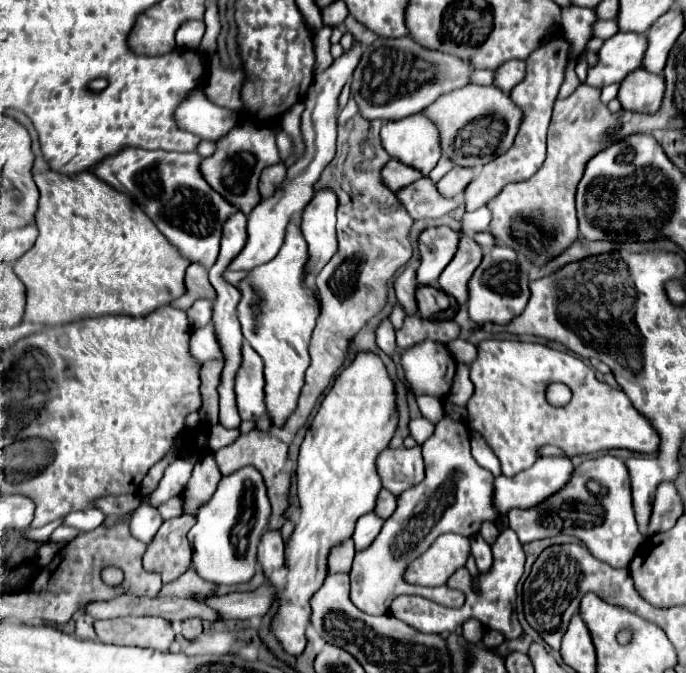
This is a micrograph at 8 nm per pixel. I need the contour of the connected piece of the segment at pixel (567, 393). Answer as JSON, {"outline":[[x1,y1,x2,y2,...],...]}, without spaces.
{"outline":[[551,384,547,388,547,400,553,406,563,406,565,402,569,402,569,398,571,398,571,390,565,384]]}

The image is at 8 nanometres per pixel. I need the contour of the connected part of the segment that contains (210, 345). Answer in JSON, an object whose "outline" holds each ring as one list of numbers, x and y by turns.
{"outline":[[209,322,203,328,195,328,191,334,191,354,199,360,199,362,207,362,207,360,225,360,223,350,219,346,219,340,215,336,215,328,213,322]]}

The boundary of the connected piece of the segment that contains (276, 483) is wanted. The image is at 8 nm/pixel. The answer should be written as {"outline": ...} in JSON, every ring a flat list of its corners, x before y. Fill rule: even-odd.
{"outline":[[251,430,247,434,243,434,235,444,229,444,221,450,213,452,213,458,219,466,221,476,229,476,233,472,237,472,239,468,245,466,253,466,261,472,265,486,267,486,267,496,271,500,271,520,269,520,269,528,271,530,281,530,283,526,283,514,289,508,289,486,291,486,291,476,285,472,285,464,287,464,287,444,283,444,271,430,269,432,259,432,259,430]]}

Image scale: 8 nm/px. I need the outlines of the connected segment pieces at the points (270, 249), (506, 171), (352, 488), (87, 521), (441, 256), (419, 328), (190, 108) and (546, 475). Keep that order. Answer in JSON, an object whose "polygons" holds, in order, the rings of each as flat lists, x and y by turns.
{"polygons":[[[353,44,353,48,349,52,345,52,341,58,337,58,333,62,331,68,327,68,321,74,315,74,311,88,307,90,307,96,303,100,305,104,305,112,301,116,301,136,303,136,303,144,305,144,305,152,303,156,287,168,287,178,283,180,283,184,275,190,273,196,261,200,253,212,249,214,247,220,247,244,241,250,241,254,231,262,229,270,251,270,255,266,261,266,269,260,275,258,275,254,279,252,283,238,285,238,285,228,291,222,291,218,295,214,299,214,313,198,315,190,313,184,319,180,321,172,329,166,329,162,335,158,335,142,337,142,337,114,339,114,339,94,343,84,351,78,355,66,359,64,361,58,361,44]],[[557,34,527,58,527,76,521,84,517,84,511,90,511,100,519,104,519,108,525,114,523,124,519,128,515,144,503,156,495,158,491,164,485,164,481,170,477,170,475,180,467,186,467,192,463,194,467,212,473,212,485,206,489,200,493,200,493,196,501,192,505,184,527,180,541,168,543,156,545,156,545,136,547,136,547,128,551,122,553,104,557,100,559,88,563,82,563,74,567,66,567,52,569,52,569,44,565,42,563,34]],[[357,352,351,366,335,378,335,384,323,398,299,452,297,496,301,518,285,546,289,574,279,614,273,620,273,634,285,652,293,656,299,656,305,648,305,628,311,618,309,600,327,576,327,552,339,540,351,538,357,518,375,508,381,492,375,460,389,446,397,422,395,384,383,360,375,352]],[[87,508,87,510,79,510,79,512,71,512,65,516,65,524,79,528,83,532,87,530,95,530,99,524,103,524,105,514,95,510,95,508]],[[449,226,427,228,419,236,419,254,421,266,417,272,419,284,437,284,445,266,453,260,459,246,461,232,451,230]],[[419,314,409,316,403,322,403,328,397,332,397,346,405,350,425,340,447,344,459,338,459,330,461,326,455,320,427,320]],[[201,88,195,90,193,96,187,96,183,104,179,104,175,118,179,128,211,142,217,142,221,140,221,136,227,136,238,121,235,112,221,108,209,98,205,98]],[[539,458,533,464,533,468,523,470,519,476,513,476,513,478,499,476,495,478,495,508,499,510,499,514,505,514,507,508,517,508,517,506,533,508,543,500,547,500,549,496,553,496,555,492,559,492,563,484,569,482,573,470,575,466,571,464,569,458]]]}

